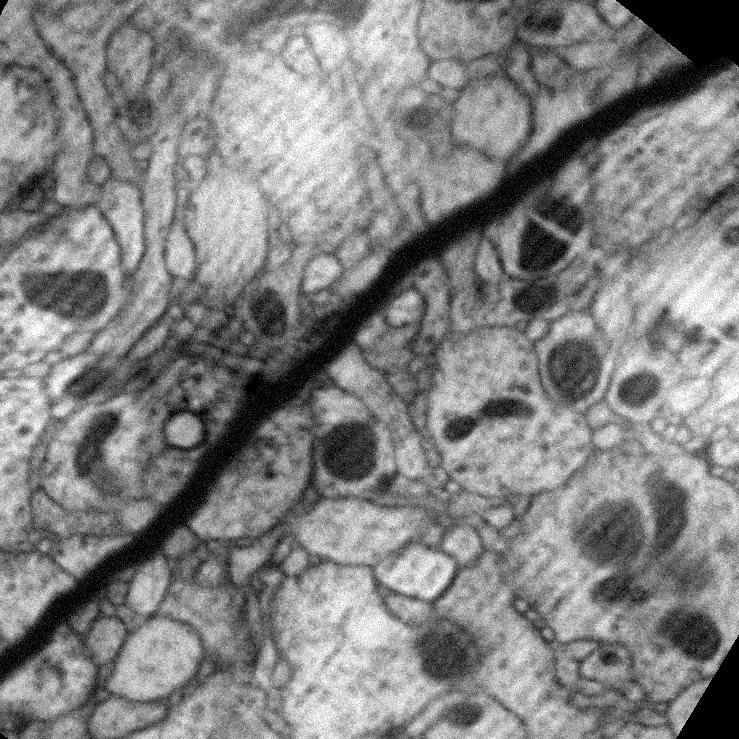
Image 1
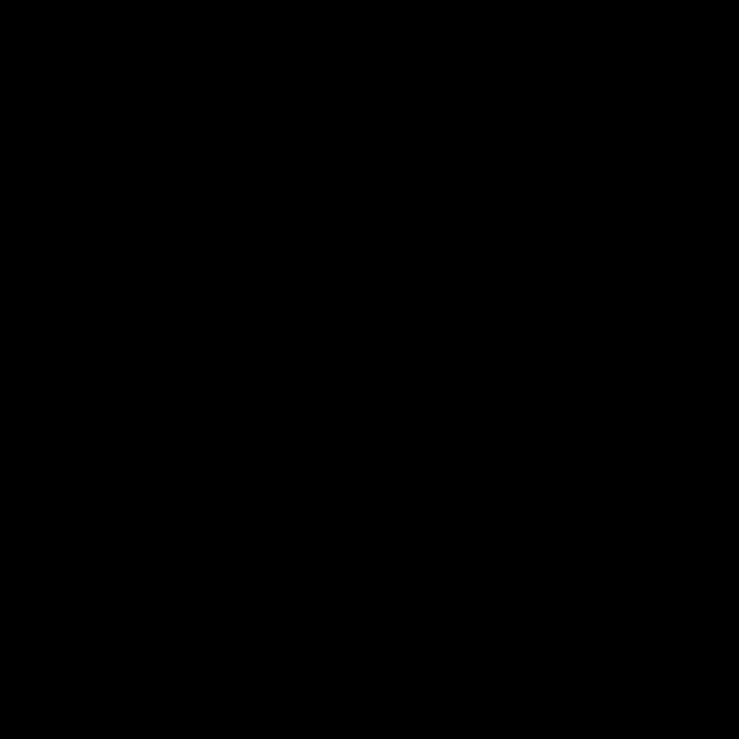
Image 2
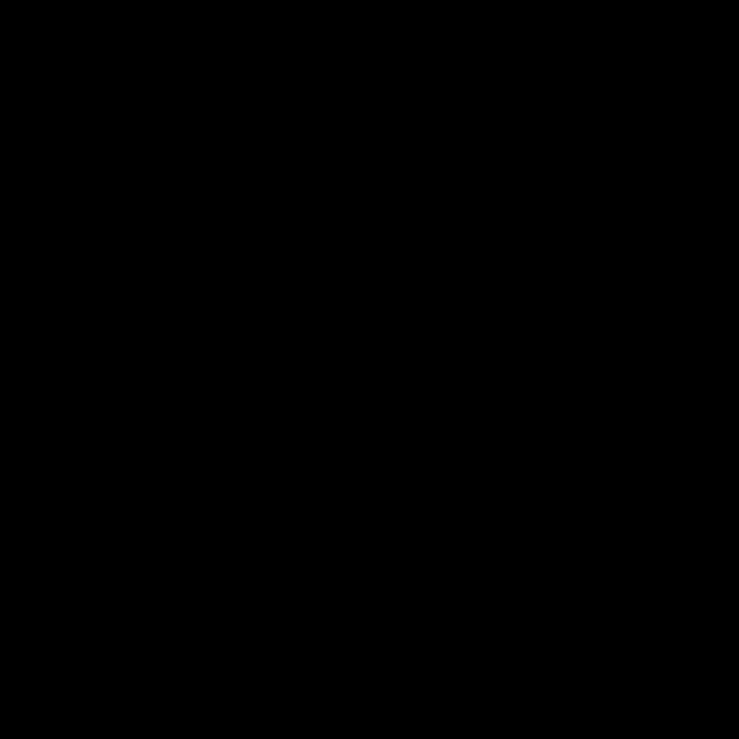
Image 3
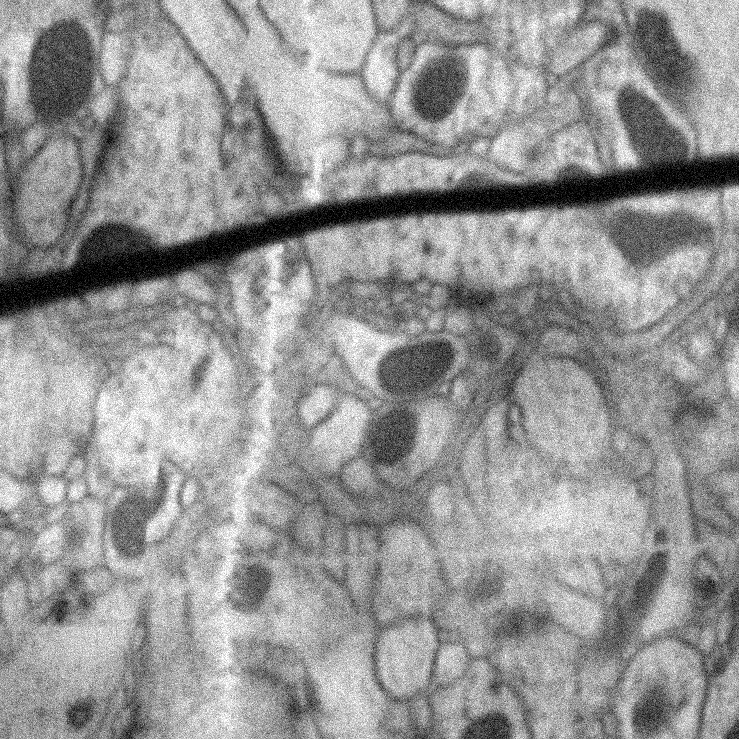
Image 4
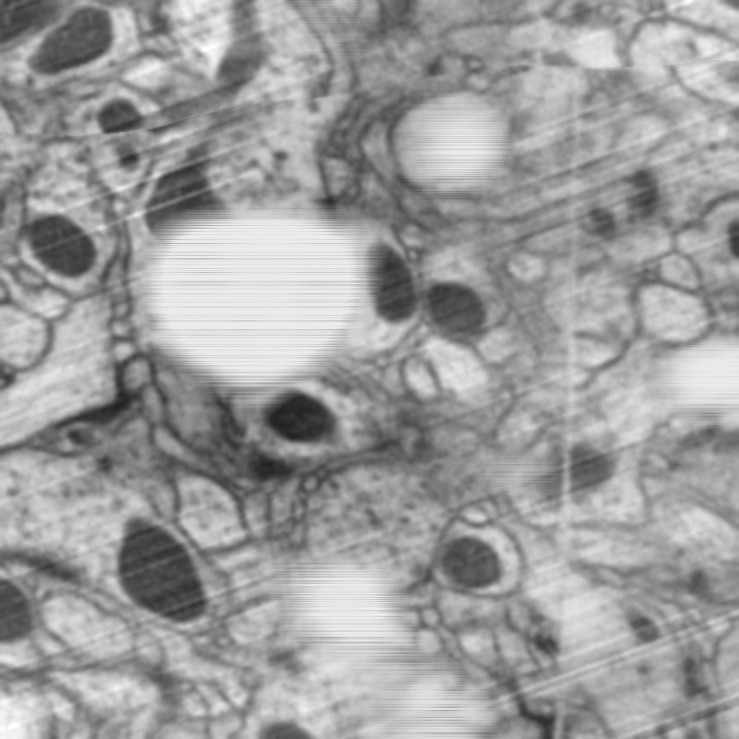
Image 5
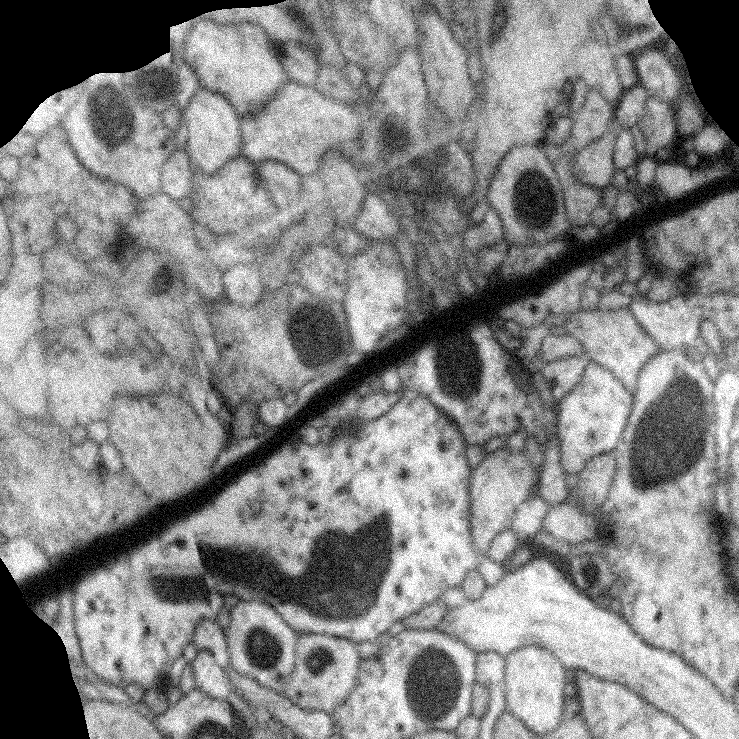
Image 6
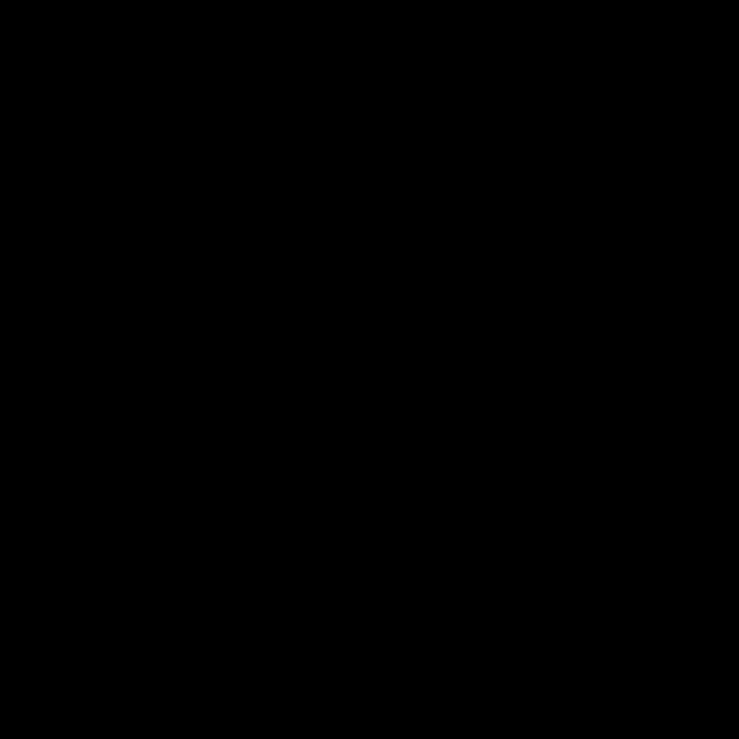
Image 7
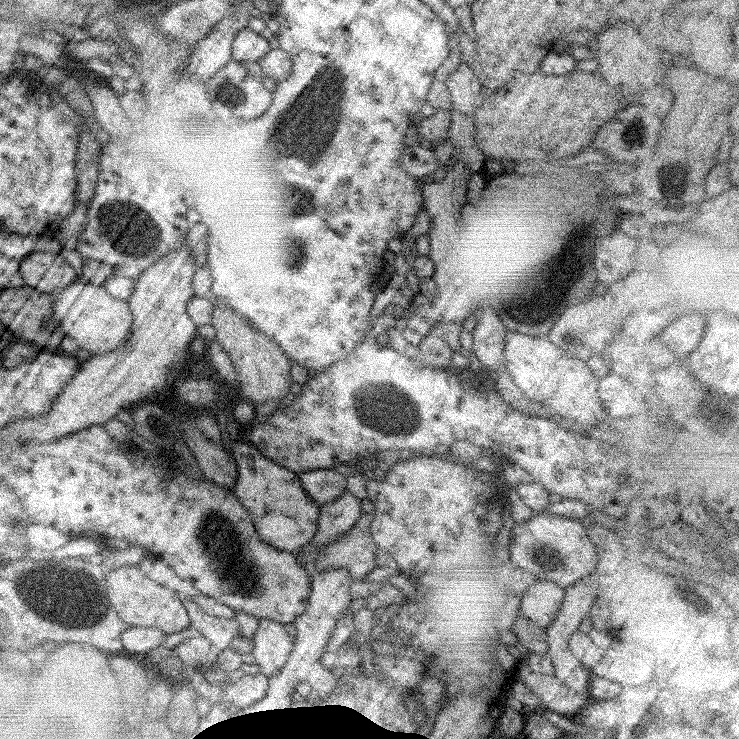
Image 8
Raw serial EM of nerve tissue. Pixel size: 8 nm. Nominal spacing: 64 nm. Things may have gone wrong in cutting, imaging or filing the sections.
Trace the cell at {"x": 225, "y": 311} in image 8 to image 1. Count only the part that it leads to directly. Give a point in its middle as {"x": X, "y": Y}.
{"x": 353, "y": 531}

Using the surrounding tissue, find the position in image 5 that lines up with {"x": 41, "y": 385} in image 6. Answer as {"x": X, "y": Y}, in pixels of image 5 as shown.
{"x": 529, "y": 57}

